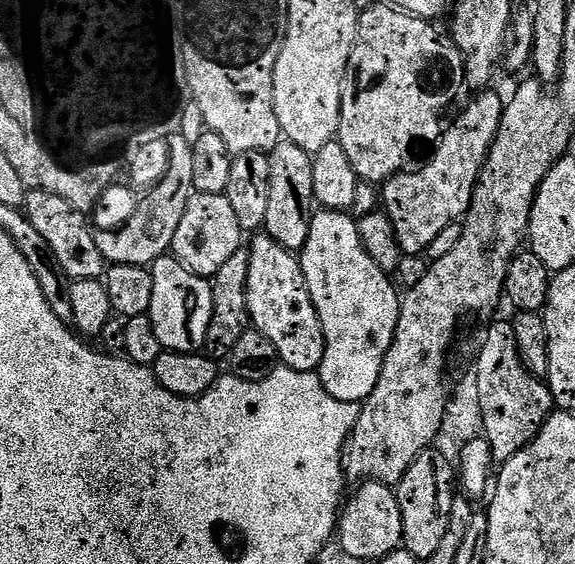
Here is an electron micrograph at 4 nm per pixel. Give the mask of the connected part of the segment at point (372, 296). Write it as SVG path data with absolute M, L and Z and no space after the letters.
M316 211L320 213L311 214L308 221L308 234L306 235L306 243L303 249L299 250L298 260L300 263L300 275L304 278L304 288L308 290L308 297L312 300L312 306L314 311L318 315L318 323L320 324L320 330L324 332L324 354L320 360L320 367L318 370L318 376L320 378L320 386L330 394L334 399L338 399L341 405L356 405L357 403L363 403L370 394L378 381L378 375L380 374L380 367L384 362L384 356L386 351L390 347L392 342L392 336L396 330L396 320L400 314L400 301L398 300L398 293L392 290L392 285L388 282L389 274L385 270L381 269L379 265L376 265L372 259L370 259L368 253L364 251L360 243L360 236L356 231L356 221L353 218L348 218L349 214L344 211Z

